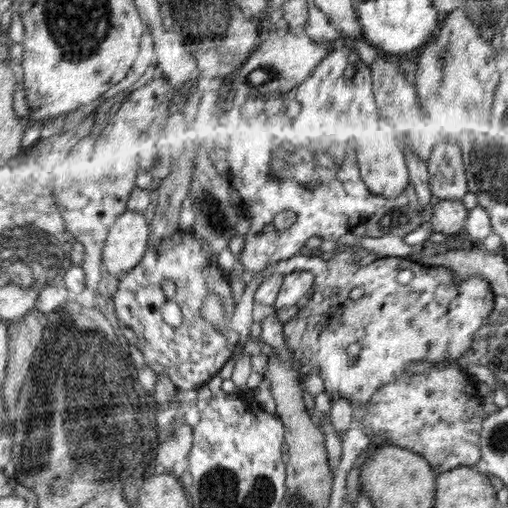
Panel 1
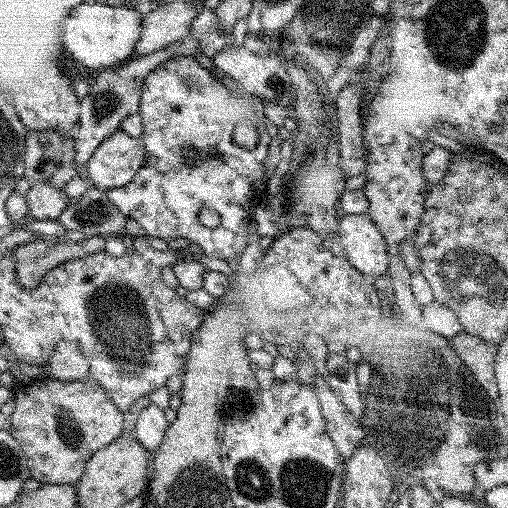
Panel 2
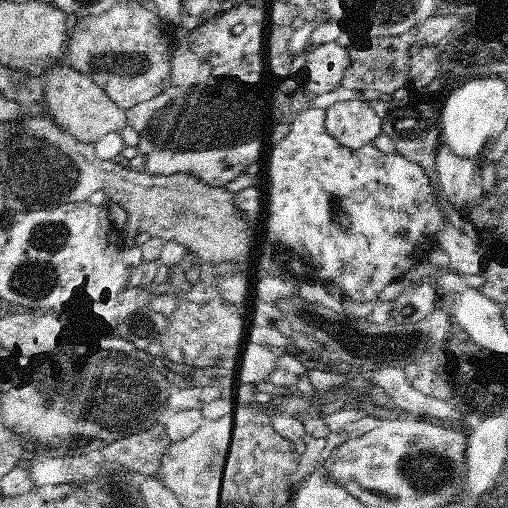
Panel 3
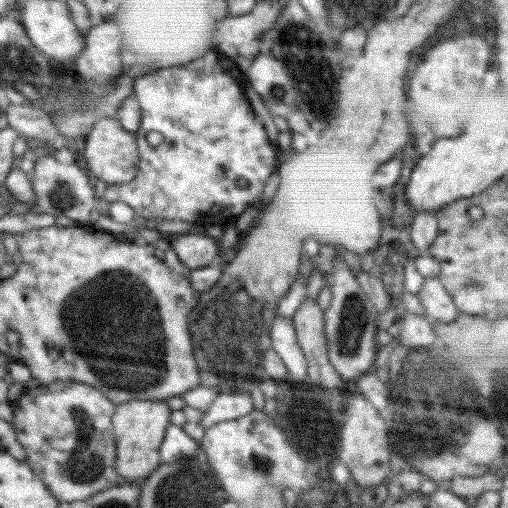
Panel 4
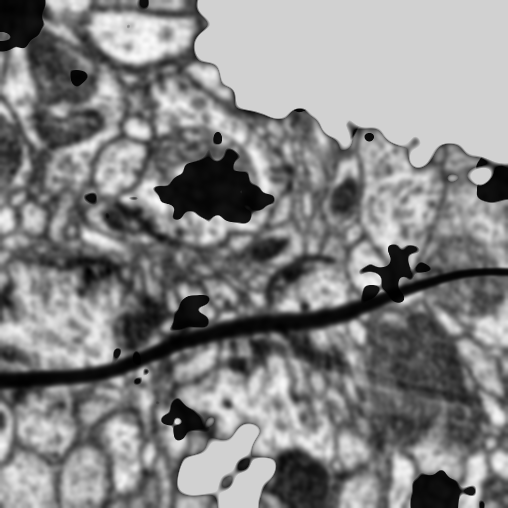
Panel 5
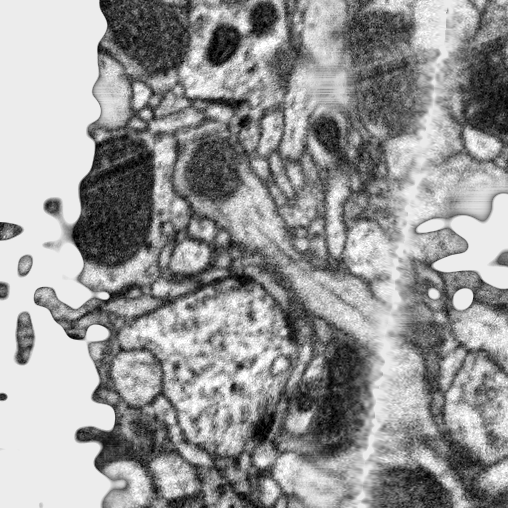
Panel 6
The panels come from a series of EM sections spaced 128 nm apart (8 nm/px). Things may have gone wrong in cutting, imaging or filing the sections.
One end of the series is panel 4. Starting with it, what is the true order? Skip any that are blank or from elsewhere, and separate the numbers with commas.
4, 6, 3, 2, 1, 5

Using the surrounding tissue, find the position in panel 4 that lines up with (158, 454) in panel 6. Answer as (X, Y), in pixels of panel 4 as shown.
(114, 70)

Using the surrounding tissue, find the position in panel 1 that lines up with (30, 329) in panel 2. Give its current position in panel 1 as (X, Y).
(454, 326)

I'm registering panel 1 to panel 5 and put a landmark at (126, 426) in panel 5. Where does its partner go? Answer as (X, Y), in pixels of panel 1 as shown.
(365, 453)

